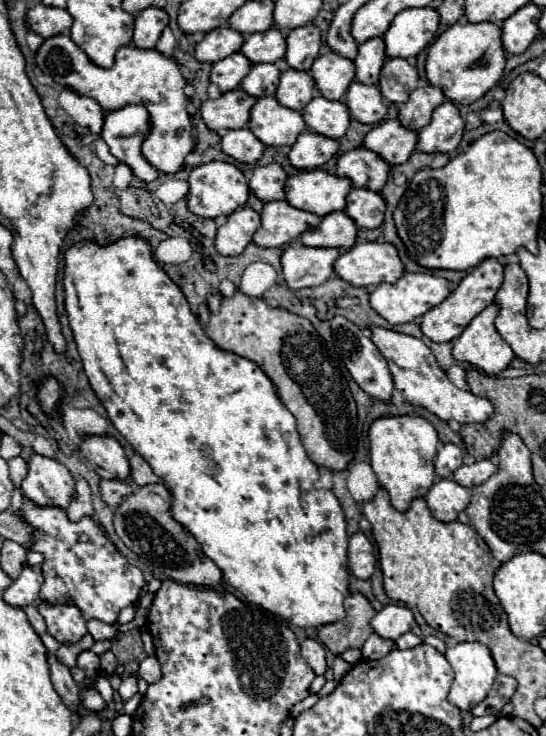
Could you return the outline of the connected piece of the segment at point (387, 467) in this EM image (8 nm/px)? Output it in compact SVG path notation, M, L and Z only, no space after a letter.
M420 416L380 418L370 426L370 466L378 484L390 494L396 510L406 512L414 498L424 498L434 484L434 458L438 452L438 434L434 426Z

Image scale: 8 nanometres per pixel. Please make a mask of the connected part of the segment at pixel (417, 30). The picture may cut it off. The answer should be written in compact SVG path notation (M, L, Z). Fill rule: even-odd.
M432 8L402 10L384 34L386 56L410 58L434 42L440 18Z

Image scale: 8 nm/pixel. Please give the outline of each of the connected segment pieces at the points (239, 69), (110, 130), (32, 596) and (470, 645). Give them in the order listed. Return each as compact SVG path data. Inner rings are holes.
M236 52L214 64L214 68L210 72L210 82L214 82L222 94L236 90L240 86L242 78L248 74L250 66L252 64L248 62L248 58L244 58L244 54L240 54L240 52Z
M124 106L124 110L104 114L100 136L108 144L110 154L120 164L126 164L136 178L142 182L152 182L158 178L158 170L148 166L140 154L144 134L148 134L148 112L144 106Z
M24 568L24 572L20 574L20 578L16 578L12 582L12 586L4 592L4 600L10 606L26 608L26 606L30 606L30 604L34 604L38 600L42 582L44 582L44 578L42 578L42 574L38 570Z
M462 642L450 646L444 656L454 670L448 702L460 710L472 710L486 698L498 674L490 650L480 642Z

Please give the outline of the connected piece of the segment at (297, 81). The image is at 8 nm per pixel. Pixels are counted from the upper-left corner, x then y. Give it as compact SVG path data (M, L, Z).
M286 70L280 76L280 84L276 90L276 100L290 110L302 110L314 98L314 80L308 72Z

